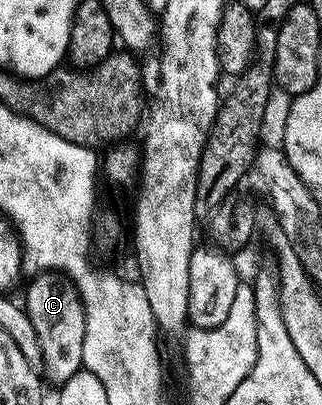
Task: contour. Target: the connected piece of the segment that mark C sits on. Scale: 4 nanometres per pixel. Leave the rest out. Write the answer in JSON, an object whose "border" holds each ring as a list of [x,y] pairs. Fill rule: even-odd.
{"border":[[[43,271],[34,276],[28,283],[31,284],[27,287],[25,310],[29,321],[33,321],[33,330],[37,332],[37,345],[41,345],[41,357],[43,358],[41,371],[48,384],[62,385],[65,381],[69,381],[69,377],[73,377],[73,373],[84,370],[85,309],[83,302],[73,285],[73,281],[58,271]]]}

